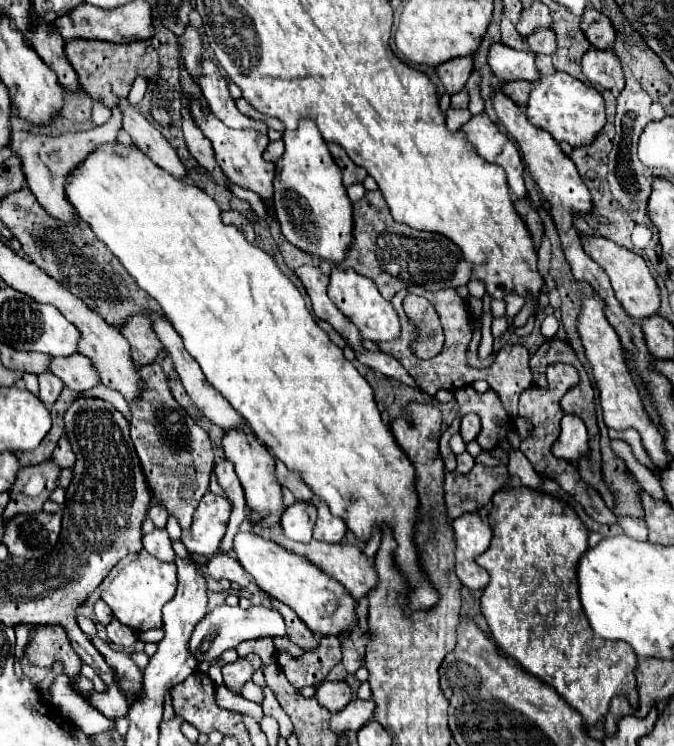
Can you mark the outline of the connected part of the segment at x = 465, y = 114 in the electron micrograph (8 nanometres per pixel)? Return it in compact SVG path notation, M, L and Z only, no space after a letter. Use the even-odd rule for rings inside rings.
M451 109L447 111L446 126L451 132L455 132L472 117L468 109Z

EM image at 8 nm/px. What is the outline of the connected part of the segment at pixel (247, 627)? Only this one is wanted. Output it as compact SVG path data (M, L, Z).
M223 603L223 605L217 605L213 611L209 611L201 619L197 629L193 631L189 649L195 655L195 659L201 663L201 661L213 661L223 651L235 649L243 641L261 639L261 637L285 637L285 635L285 621L283 621L281 613L277 613L277 609L265 607L265 605L251 605L249 609L241 609L239 605L231 607L231 605Z

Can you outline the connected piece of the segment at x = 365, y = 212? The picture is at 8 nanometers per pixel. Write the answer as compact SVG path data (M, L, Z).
M367 191L365 197L353 203L353 243L347 249L341 269L355 269L375 281L379 293L391 301L393 295L407 287L423 287L427 291L439 291L447 287L467 285L471 279L469 261L465 261L461 249L441 233L417 231L407 225L395 223L389 207L379 191Z

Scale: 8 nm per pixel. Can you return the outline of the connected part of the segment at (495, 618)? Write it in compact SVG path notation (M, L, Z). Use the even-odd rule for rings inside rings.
M527 487L501 489L493 495L493 507L489 513L489 527L493 531L491 547L477 557L477 565L491 573L491 581L481 597L481 611L489 623L495 643L513 657L525 671L555 687L555 691L583 715L583 727L595 727L609 709L609 701L615 695L623 695L633 709L639 707L639 695L635 685L637 657L633 649L623 641L609 641L597 637L587 623L587 617L579 603L577 591L577 561L587 551L587 529L579 521L577 513L563 501L533 491Z

